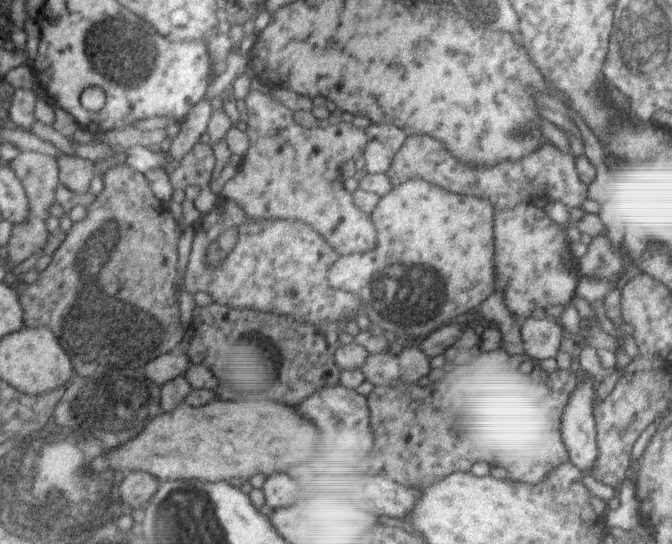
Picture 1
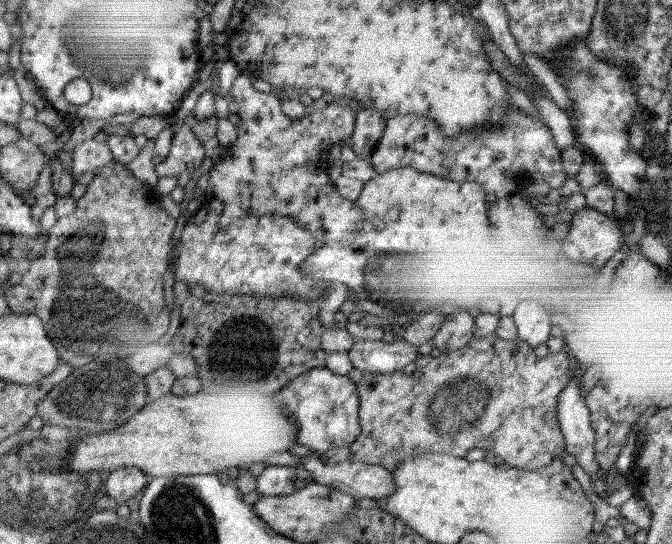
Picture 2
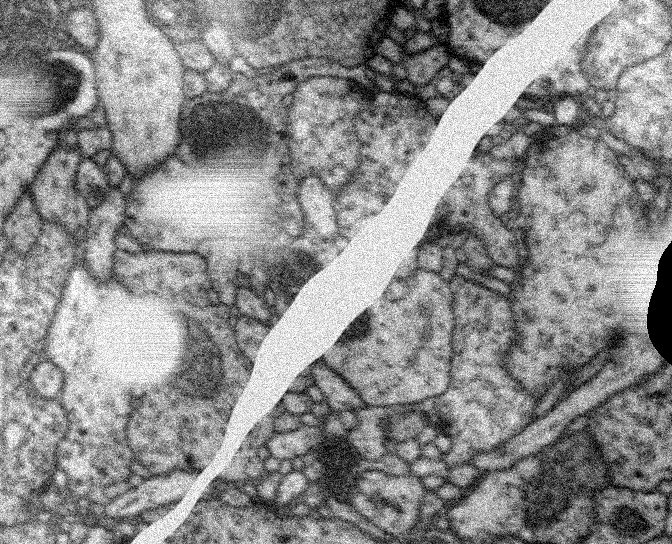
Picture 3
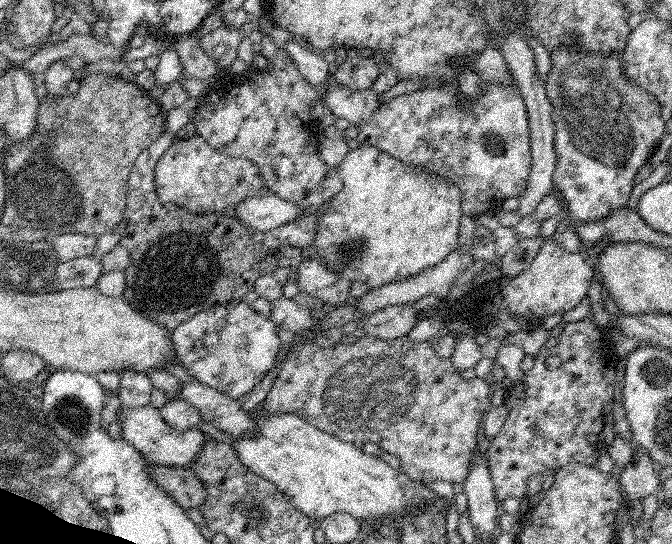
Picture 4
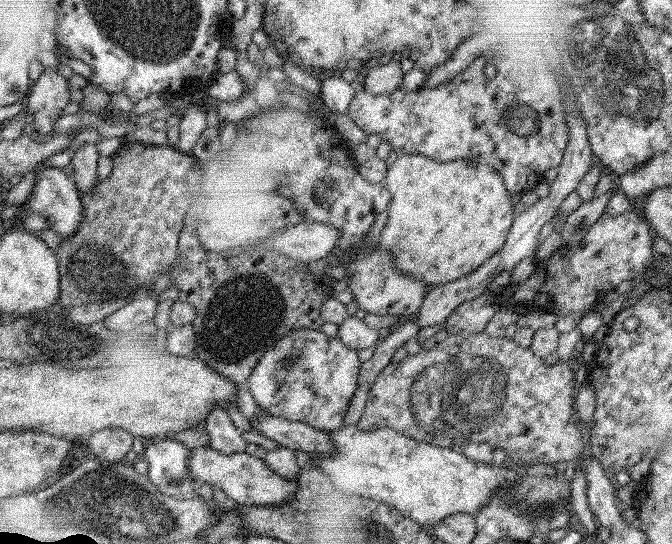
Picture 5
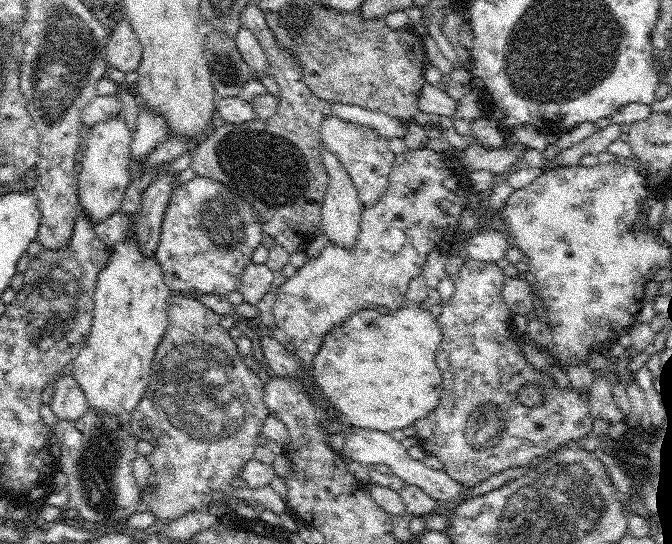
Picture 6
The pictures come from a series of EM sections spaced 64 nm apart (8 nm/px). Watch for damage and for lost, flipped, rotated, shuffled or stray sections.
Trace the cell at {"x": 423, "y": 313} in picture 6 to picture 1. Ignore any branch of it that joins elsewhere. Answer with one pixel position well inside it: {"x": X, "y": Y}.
{"x": 431, "y": 261}

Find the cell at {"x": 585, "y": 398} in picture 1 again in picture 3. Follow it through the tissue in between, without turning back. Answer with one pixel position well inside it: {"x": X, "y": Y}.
{"x": 156, "y": 491}

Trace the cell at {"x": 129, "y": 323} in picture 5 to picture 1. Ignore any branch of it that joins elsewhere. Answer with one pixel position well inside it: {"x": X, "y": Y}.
{"x": 169, "y": 367}

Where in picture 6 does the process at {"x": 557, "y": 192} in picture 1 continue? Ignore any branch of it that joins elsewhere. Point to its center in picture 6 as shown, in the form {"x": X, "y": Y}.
{"x": 479, "y": 428}

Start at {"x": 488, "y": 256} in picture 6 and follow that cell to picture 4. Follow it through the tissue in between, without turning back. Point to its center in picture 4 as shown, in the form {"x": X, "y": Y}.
{"x": 311, "y": 66}

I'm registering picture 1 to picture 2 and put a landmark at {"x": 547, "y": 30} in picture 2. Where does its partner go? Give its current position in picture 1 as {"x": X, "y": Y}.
{"x": 564, "y": 47}

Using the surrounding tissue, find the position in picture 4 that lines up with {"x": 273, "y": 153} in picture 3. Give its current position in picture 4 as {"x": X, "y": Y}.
{"x": 212, "y": 238}

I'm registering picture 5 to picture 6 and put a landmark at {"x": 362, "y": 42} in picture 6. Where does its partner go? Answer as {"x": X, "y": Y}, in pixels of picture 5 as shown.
{"x": 123, "y": 205}

